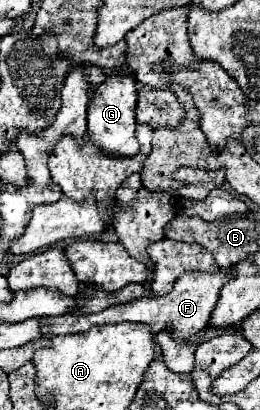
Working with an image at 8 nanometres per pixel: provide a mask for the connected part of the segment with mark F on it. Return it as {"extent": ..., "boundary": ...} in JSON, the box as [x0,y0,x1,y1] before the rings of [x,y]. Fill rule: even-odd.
{"extent":[43,269,235,339],"boundary":[[[221,269],[217,273],[199,273],[199,271],[185,271],[173,285],[173,291],[167,295],[151,295],[151,297],[141,297],[135,299],[133,303],[123,303],[123,305],[113,305],[107,307],[105,311],[99,313],[91,313],[91,315],[57,315],[57,317],[43,317],[43,337],[51,337],[51,335],[69,335],[69,333],[81,333],[87,331],[95,325],[103,325],[103,323],[145,323],[151,325],[153,333],[159,333],[161,329],[165,329],[167,325],[171,325],[173,329],[173,337],[175,339],[191,339],[195,337],[199,331],[203,331],[209,323],[211,311],[217,307],[217,299],[221,293],[221,287],[225,283],[229,283],[235,277],[235,269]]]}

